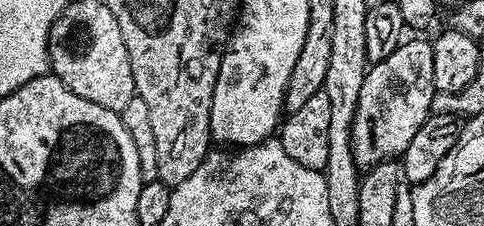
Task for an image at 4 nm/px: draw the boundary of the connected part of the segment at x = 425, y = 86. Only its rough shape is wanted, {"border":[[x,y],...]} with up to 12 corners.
{"border":[[432,43],[370,64],[350,141],[359,169],[394,160],[431,116]]}

